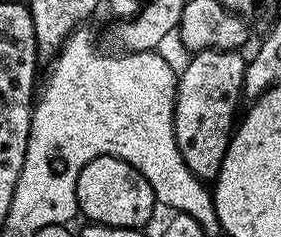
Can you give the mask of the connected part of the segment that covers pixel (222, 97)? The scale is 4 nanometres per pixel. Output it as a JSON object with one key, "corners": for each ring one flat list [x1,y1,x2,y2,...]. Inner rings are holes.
{"corners":[[201,49,192,56,195,58,184,67,183,73,181,69,177,77,173,115,177,147,181,151,181,159,185,159,185,167,189,167,189,171,193,171,193,175,197,175,204,183,214,182,218,177,237,125,239,101,243,97,243,73,247,69,247,61,243,55,234,49]]}

